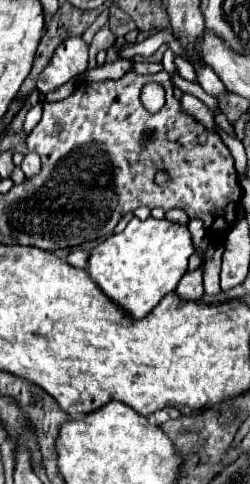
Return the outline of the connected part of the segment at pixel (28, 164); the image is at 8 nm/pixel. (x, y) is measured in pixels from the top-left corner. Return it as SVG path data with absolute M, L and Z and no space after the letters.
M34 152L26 154L24 160L22 160L22 164L20 164L20 168L26 174L26 178L36 176L40 172L40 158L38 158L38 154L34 154Z

